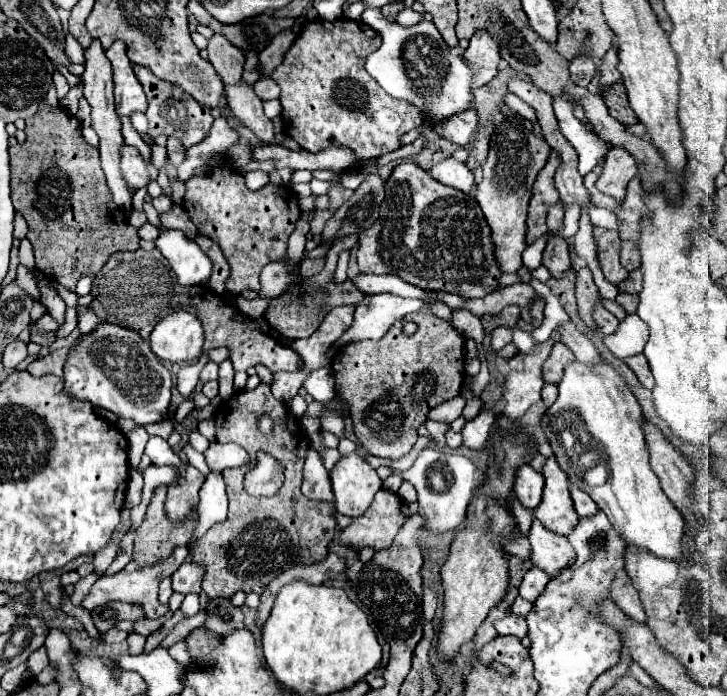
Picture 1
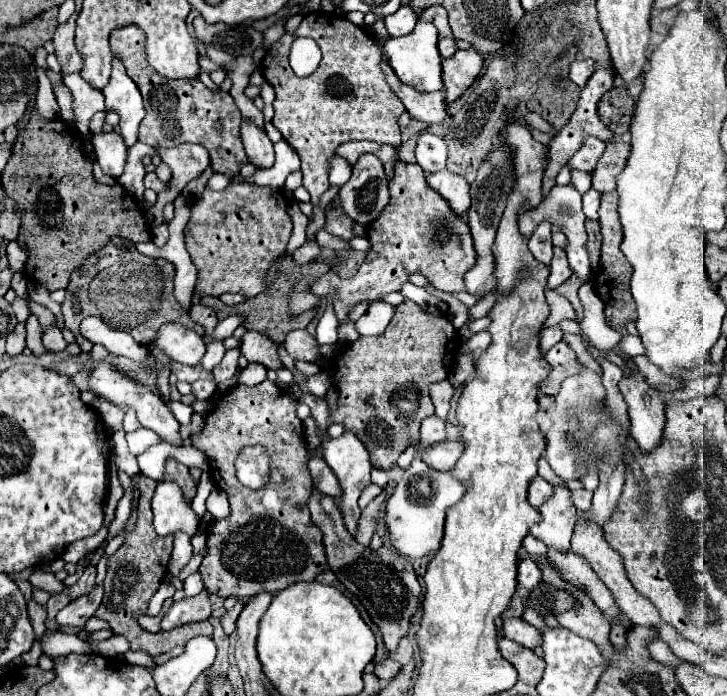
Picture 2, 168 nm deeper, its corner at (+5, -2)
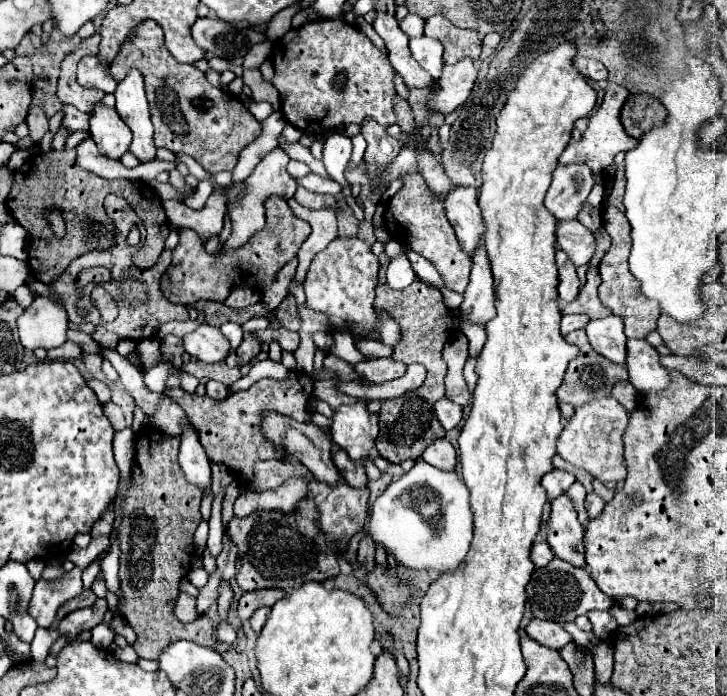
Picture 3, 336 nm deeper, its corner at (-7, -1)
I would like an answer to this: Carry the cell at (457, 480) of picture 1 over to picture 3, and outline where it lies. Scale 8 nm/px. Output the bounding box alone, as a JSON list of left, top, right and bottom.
[366,459,472,575]

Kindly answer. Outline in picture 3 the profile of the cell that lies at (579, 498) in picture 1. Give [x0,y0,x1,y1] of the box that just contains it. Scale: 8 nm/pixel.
[586,493,604,519]

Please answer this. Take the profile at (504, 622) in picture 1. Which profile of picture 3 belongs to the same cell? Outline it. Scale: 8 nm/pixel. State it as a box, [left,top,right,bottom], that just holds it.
[526,619,572,649]

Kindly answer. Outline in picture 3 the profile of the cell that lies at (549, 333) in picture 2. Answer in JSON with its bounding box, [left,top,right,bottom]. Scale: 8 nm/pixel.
[562,313,588,335]

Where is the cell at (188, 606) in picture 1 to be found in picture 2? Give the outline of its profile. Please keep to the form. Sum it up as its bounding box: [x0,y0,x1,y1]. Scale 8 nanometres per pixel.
[184,572,202,598]

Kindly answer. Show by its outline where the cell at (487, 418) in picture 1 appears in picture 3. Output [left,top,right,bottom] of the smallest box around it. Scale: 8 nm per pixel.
[422,439,456,471]

